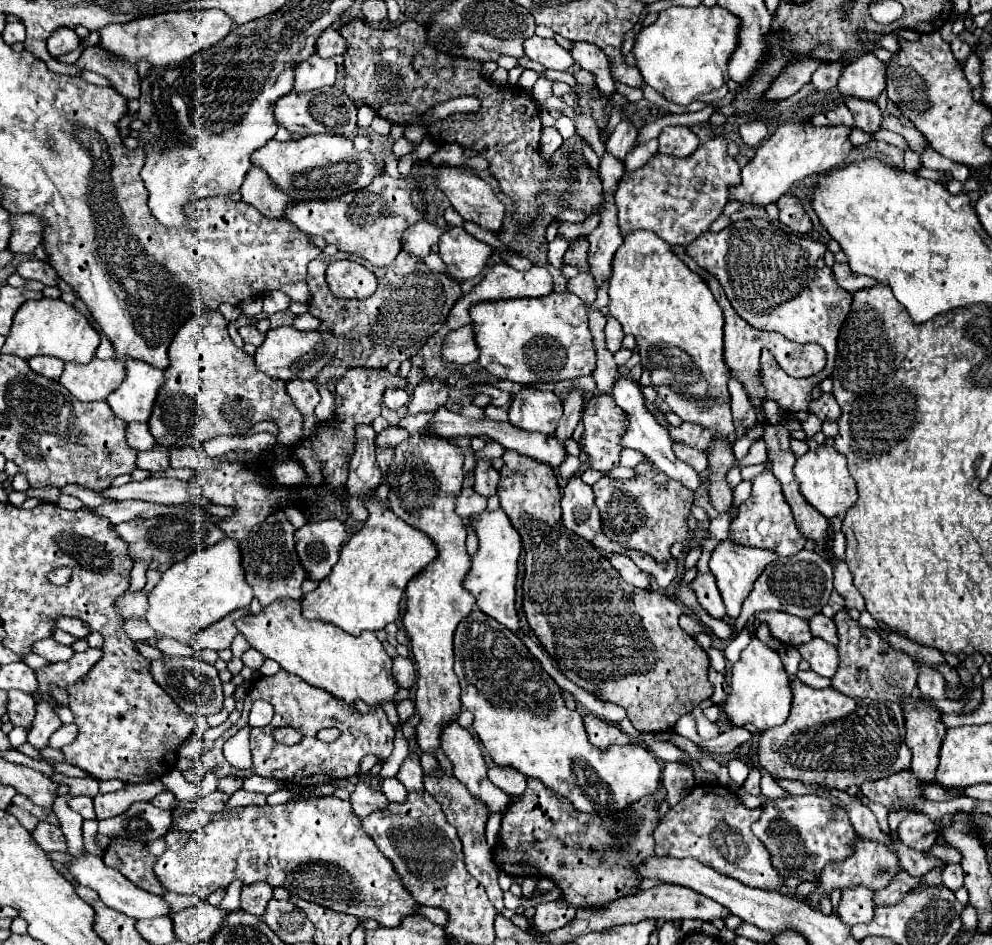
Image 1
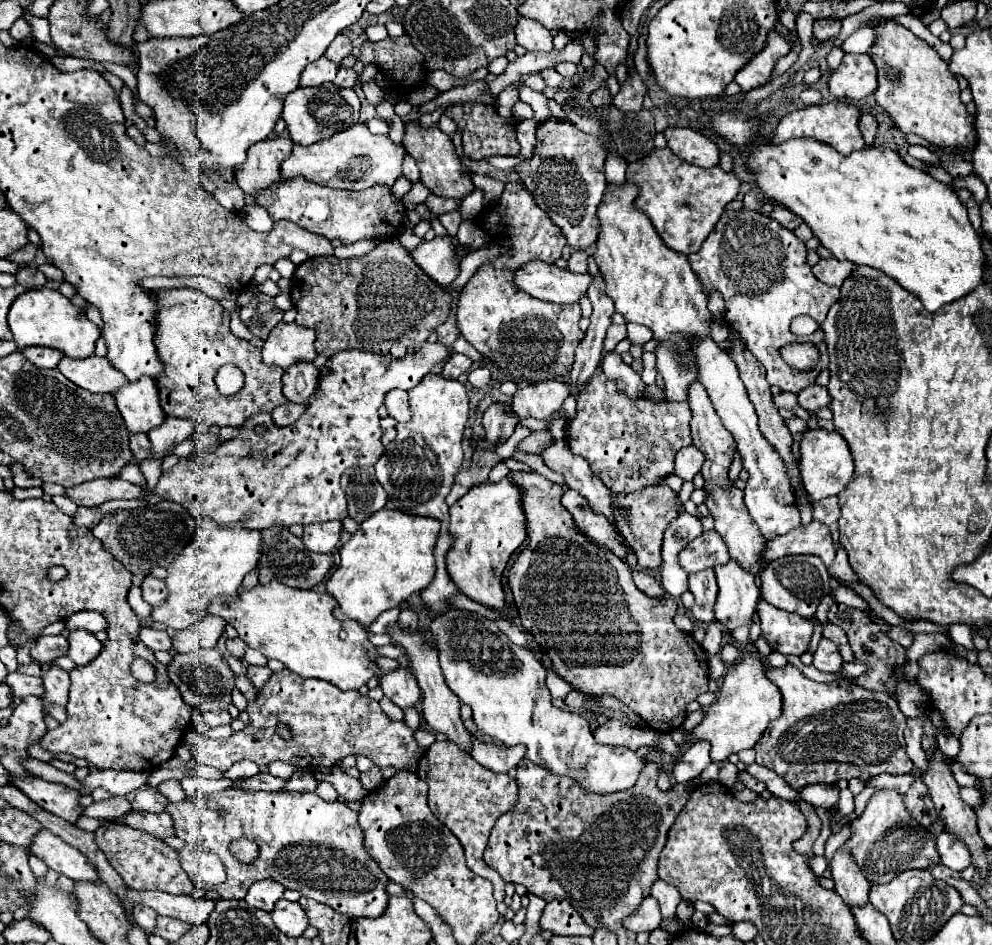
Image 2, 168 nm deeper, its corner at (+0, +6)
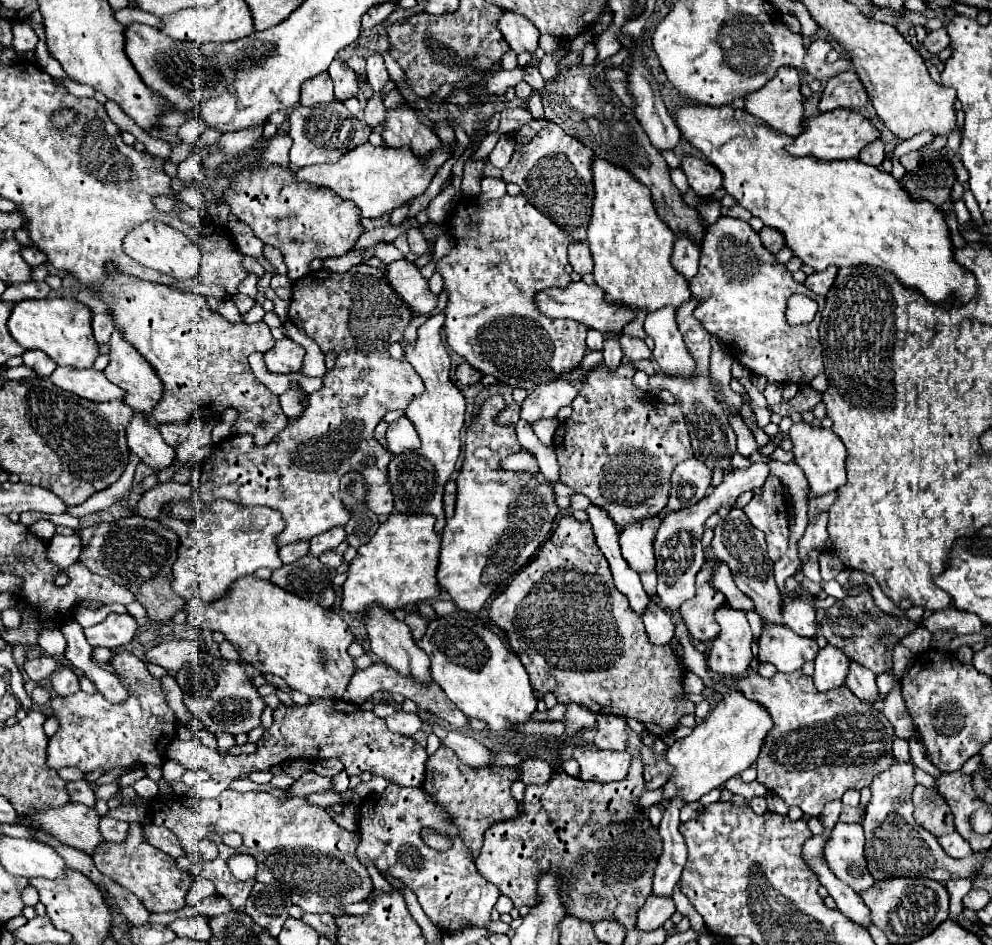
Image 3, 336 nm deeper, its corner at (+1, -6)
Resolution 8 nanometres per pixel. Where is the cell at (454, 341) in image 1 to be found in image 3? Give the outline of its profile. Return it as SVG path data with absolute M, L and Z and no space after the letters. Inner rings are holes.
M344 350L338 354L334 368L324 374L324 386L308 396L308 408L300 418L296 418L280 434L276 434L272 442L264 448L254 446L252 434L228 436L220 444L216 444L210 458L200 466L200 478L194 482L194 498L184 504L164 504L164 512L170 512L168 516L174 516L178 520L196 520L202 514L202 510L218 498L230 500L238 506L268 506L272 510L278 510L286 524L284 530L276 536L276 546L280 548L290 542L310 540L314 536L320 536L322 532L344 526L348 522L350 514L344 510L340 502L338 484L346 472L356 470L362 472L362 476L366 476L366 484L370 484L370 494L366 496L370 508L376 514L392 514L394 498L386 484L386 466L392 456L382 444L378 444L376 438L372 438L372 434L376 424L384 418L388 410L404 410L410 404L410 400L422 396L422 392L422 378L418 376L418 372L414 372L414 368L410 368L410 362L392 360L388 352L364 354L356 350ZM368 454L376 456L374 466L362 464L362 460Z

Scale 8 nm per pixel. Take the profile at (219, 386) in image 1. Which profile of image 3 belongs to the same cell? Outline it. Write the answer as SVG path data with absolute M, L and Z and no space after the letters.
M114 272L114 280L106 280L106 284L102 284L102 288L98 288L98 292L104 296L104 300L108 302L110 310L108 314L112 314L114 324L118 324L124 330L126 340L134 342L134 348L152 364L154 372L158 374L158 378L164 384L164 396L162 400L156 404L156 408L152 410L152 416L156 418L158 424L168 424L168 422L188 422L192 420L192 416L200 418L200 416L210 416L210 414L222 414L228 406L232 406L234 410L238 410L238 418L232 424L232 434L256 434L258 432L258 422L268 422L266 428L262 428L262 444L268 444L272 440L274 434L278 434L286 424L288 418L284 416L278 396L272 394L266 386L262 386L256 376L250 370L248 364L248 356L252 352L268 352L274 344L270 328L266 326L266 322L260 321L256 324L236 324L232 326L226 318L222 318L220 314L212 312L208 308L206 298L202 298L200 294L194 292L180 292L172 286L164 286L164 284L154 284L154 282L146 282L146 280L138 280L132 276L122 276L120 272Z

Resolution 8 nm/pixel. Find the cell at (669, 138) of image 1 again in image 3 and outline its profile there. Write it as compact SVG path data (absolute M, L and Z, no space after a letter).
M684 156L680 168L686 174L690 188L698 196L712 196L722 186L722 172L706 160L700 160L696 156Z

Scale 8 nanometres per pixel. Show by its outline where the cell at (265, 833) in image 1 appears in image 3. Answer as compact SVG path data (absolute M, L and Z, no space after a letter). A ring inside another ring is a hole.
M224 790L214 800L198 798L198 796L174 796L172 800L162 804L160 812L160 798L152 800L152 822L158 826L170 828L186 854L190 858L194 856L194 848L198 840L208 838L210 824L216 824L216 838L218 844L218 858L214 862L202 862L202 874L204 878L212 880L216 886L216 894L226 898L234 910L242 910L244 902L250 894L250 880L242 882L236 880L228 868L226 858L230 858L234 852L252 854L258 858L258 872L256 880L264 884L274 884L278 888L284 888L292 904L298 904L304 912L328 912L334 918L346 916L344 906L352 902L366 900L374 886L370 880L370 874L366 866L358 864L358 858L354 856L354 848L358 844L358 834L348 832L340 828L332 816L326 812L326 808L310 806L304 798L294 800L278 800L266 792L236 792L236 790ZM224 832L238 832L242 834L242 846L232 850L222 840L218 840Z

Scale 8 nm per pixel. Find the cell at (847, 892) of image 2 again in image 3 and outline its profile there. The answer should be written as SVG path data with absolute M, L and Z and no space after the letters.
M838 822L826 842L824 858L834 876L852 890L864 892L874 884L864 860L864 832L860 824Z

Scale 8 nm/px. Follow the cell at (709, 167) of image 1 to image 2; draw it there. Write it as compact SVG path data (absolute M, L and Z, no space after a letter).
M655 150L651 156L631 162L627 166L627 180L639 184L639 196L635 200L637 208L643 210L663 242L685 256L699 252L703 240L711 234L717 220L721 218L725 206L737 198L741 182L733 172L723 172L719 166L703 170L679 160L671 150Z

